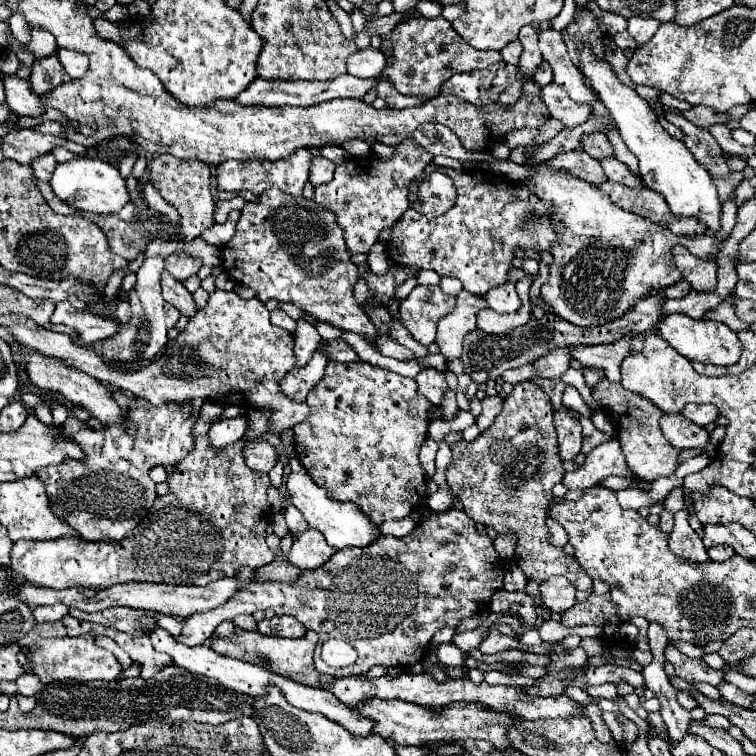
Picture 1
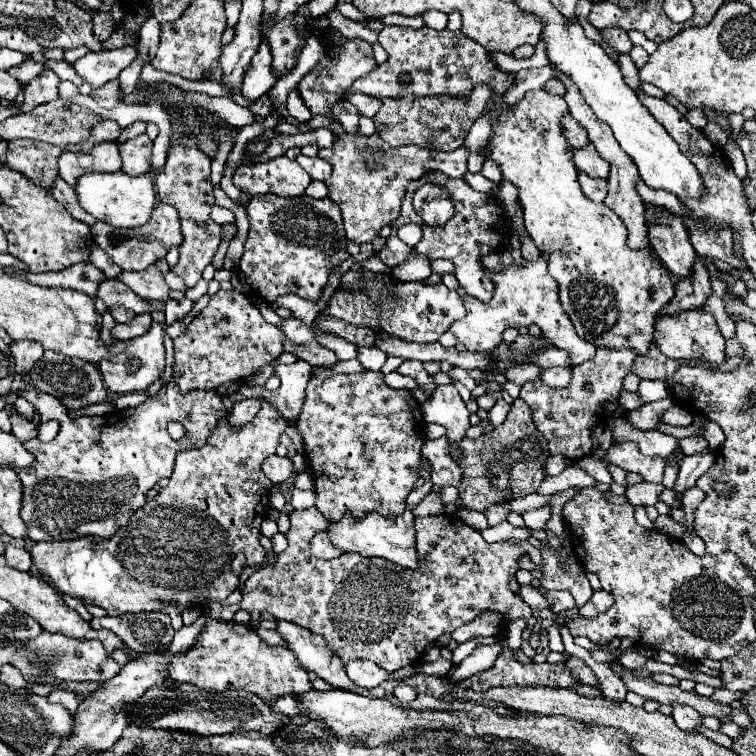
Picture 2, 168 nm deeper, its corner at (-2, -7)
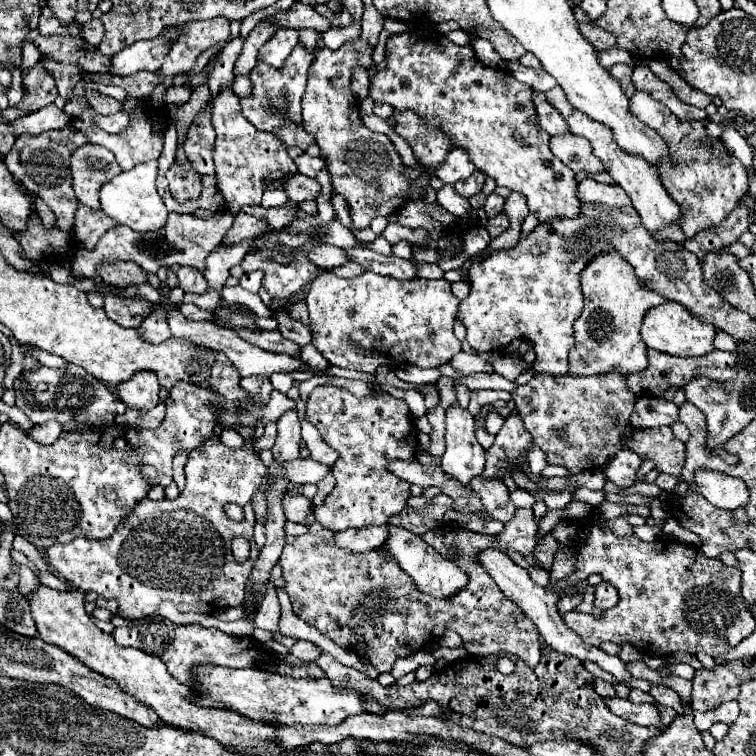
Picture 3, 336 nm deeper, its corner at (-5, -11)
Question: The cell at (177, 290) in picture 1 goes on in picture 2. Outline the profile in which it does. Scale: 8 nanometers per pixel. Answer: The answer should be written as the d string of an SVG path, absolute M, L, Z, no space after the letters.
M149 265L143 271L123 271L119 275L119 281L123 281L127 287L131 287L139 297L151 299L151 301L169 301L169 285L165 283L163 273L157 265Z

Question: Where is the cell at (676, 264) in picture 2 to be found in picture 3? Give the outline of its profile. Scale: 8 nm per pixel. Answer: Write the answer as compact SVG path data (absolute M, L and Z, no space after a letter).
M560 87L550 89L550 91L546 93L546 97L548 97L548 103L550 103L554 109L558 109L558 113L566 119L570 131L572 131L574 135L586 137L586 139L590 141L594 155L604 163L604 169L612 175L614 183L620 185L620 187L628 193L628 197L632 199L634 209L638 211L638 215L640 215L640 219L642 219L642 225L644 225L652 235L654 235L656 231L664 229L666 225L672 225L672 223L678 223L678 221L680 221L680 207L678 207L678 203L672 201L672 197L664 191L664 187L660 185L658 173L652 171L652 165L650 165L646 159L640 159L638 155L628 155L626 151L620 151L620 147L616 147L616 141L614 141L612 131L608 131L608 127L604 127L602 123L596 123L594 119L588 119L588 115L584 115L582 111L576 111L576 109L568 103L568 99L566 99L566 95L564 95L564 91L562 91Z

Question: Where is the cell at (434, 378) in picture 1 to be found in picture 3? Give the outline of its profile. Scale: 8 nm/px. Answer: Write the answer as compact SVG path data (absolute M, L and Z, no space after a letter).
M462 407L446 411L446 453L442 455L442 469L468 485L472 477L484 471L484 449L474 437L474 415Z

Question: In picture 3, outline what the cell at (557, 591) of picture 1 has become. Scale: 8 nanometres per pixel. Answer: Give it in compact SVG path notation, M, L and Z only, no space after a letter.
M576 593L576 595L566 595L566 597L562 597L562 599L558 601L556 607L558 607L560 613L566 613L566 611L574 611L580 601L582 601L582 595L580 595L580 593Z

